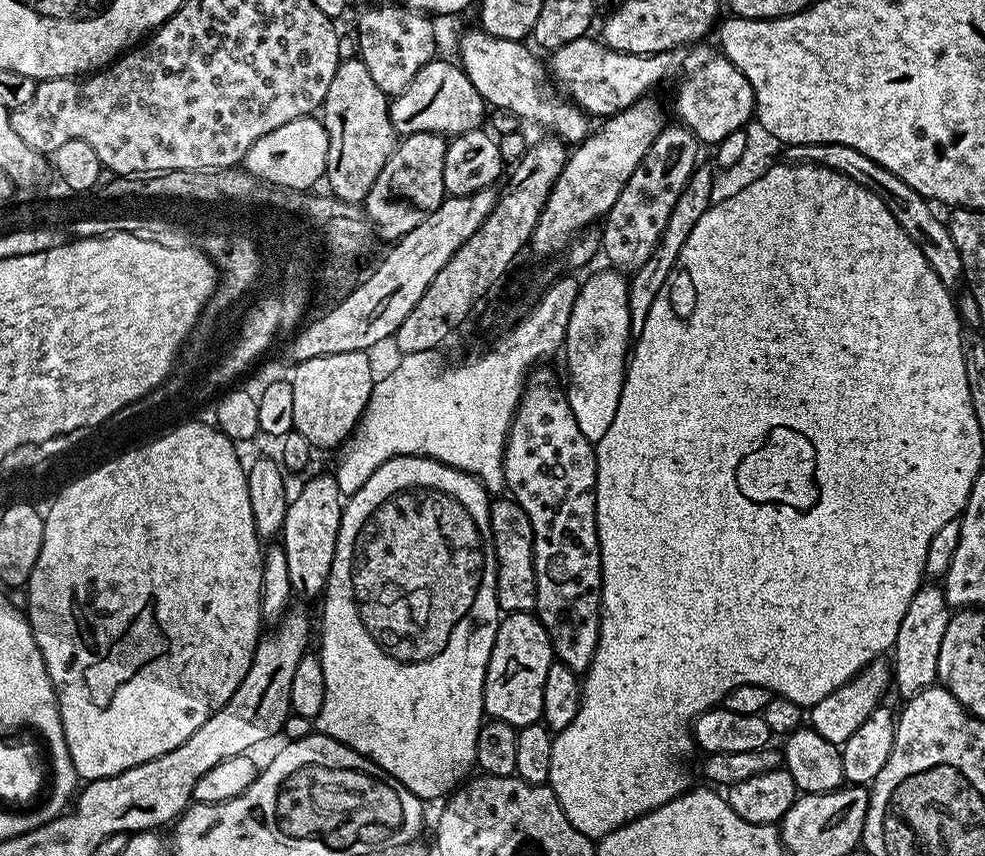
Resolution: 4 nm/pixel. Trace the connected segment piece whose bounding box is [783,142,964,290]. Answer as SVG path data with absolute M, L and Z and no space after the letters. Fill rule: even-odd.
M814 142L813 144L790 144L783 149L783 159L789 164L825 164L826 167L841 172L844 176L849 176L854 182L861 184L866 190L875 192L880 197L880 201L894 214L894 222L906 230L908 237L922 250L926 262L938 274L938 278L949 290L956 290L961 287L964 280L964 267L962 266L962 254L958 254L958 246L954 246L954 238L950 234L947 223L936 217L933 205L918 190L914 190L898 174L886 170L878 162L866 158L866 154L858 154L854 146L842 146L838 142Z

